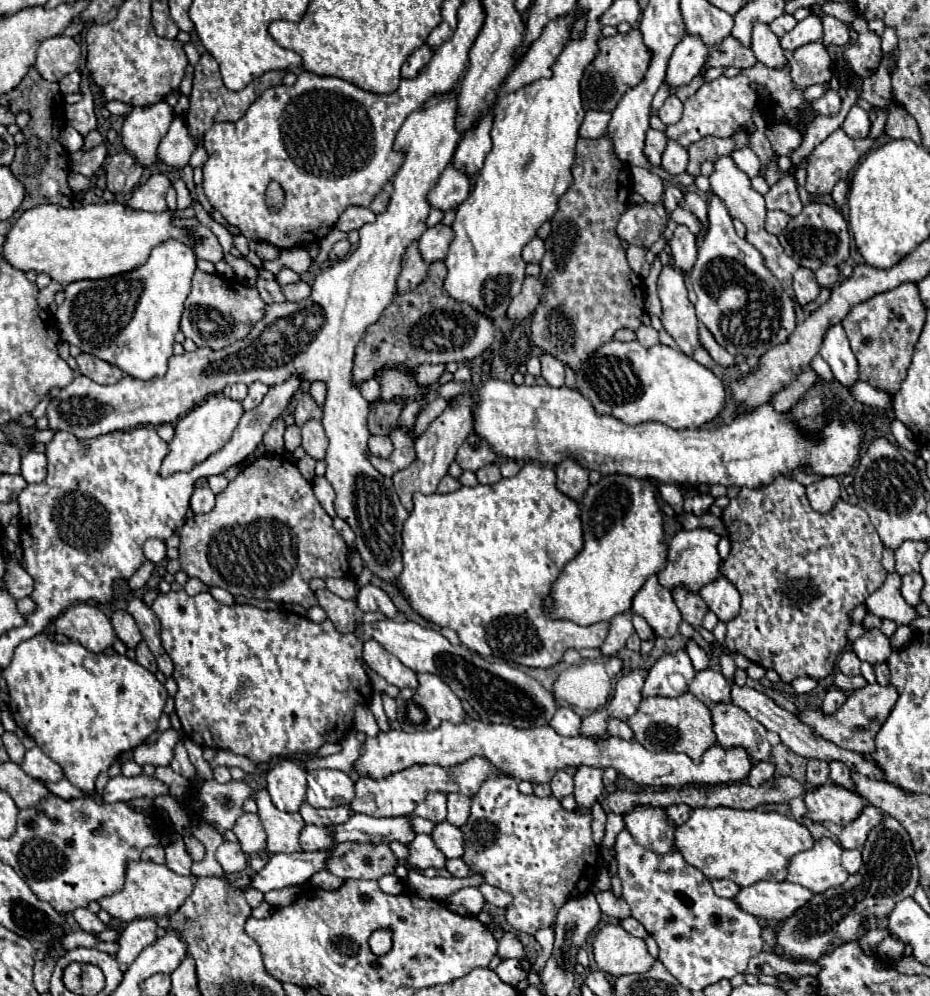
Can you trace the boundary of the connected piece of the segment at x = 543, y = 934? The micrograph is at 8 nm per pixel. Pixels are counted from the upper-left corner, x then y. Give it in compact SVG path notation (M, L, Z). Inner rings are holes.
M542 928L539 929L534 937L540 937L540 943L544 943L543 954L541 954L541 960L547 960L553 952L553 928Z

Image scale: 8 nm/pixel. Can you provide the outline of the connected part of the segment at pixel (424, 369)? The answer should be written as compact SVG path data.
M423 364L423 366L417 366L415 368L415 382L419 382L419 386L429 386L433 384L441 374L443 374L445 366L437 364L437 366L431 366L431 364Z

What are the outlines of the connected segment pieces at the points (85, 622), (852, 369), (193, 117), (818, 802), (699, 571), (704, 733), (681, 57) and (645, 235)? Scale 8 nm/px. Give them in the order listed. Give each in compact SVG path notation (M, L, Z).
M91 604L69 606L61 616L57 616L55 630L95 654L109 648L115 640L115 630L109 618Z
M833 324L827 328L819 348L819 356L831 366L837 382L845 386L857 382L857 360L851 352L841 324Z
M203 54L201 60L197 62L197 66L195 66L193 90L191 90L191 94L189 94L191 106L189 106L189 112L187 112L187 116L185 116L185 122L187 122L189 130L191 130L191 134L197 136L199 142L201 142L205 130L211 128L215 122L235 122L235 120L239 120L239 118L247 112L247 108L249 108L269 86L279 86L279 84L281 84L283 74L285 74L285 72L265 72L263 76L255 78L249 86L245 86L241 92L233 92L233 90L229 90L229 88L223 84L221 74L219 74L219 64L215 62L215 58L213 58L211 54Z
M833 782L807 792L803 796L803 802L807 806L807 818L813 822L835 822L839 826L855 820L863 810L861 796L835 786Z
M699 528L699 530L681 530L669 540L669 550L667 550L667 566L657 574L657 580L663 588L675 590L675 586L687 586L687 590L699 592L707 582L713 582L719 576L719 554L717 554L717 542L719 536Z
M691 692L681 694L677 698L649 696L641 702L639 710L627 720L631 730L635 732L635 740L653 752L683 752L695 764L701 762L701 756L707 748L717 744L713 726L711 726L711 710L695 698Z
M685 36L677 48L673 50L673 56L667 66L665 84L675 92L677 88L689 84L703 68L707 60L707 46L697 36Z
M637 204L627 208L627 212L617 222L617 236L633 246L649 248L665 230L667 216L663 206Z

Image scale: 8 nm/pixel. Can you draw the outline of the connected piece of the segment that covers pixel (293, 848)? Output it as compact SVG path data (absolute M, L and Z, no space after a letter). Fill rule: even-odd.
M259 790L257 796L259 818L267 830L267 852L303 852L299 846L299 834L303 830L303 818L299 812L281 812L271 802L267 790Z

